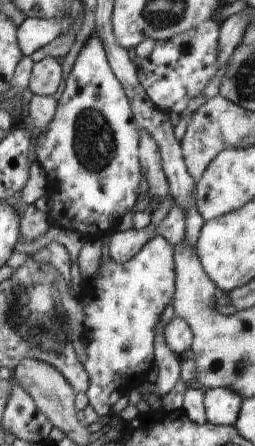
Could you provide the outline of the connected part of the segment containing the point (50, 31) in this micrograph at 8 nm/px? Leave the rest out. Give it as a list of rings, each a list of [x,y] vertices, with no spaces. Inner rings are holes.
[[[28,17],[17,26],[17,41],[24,57],[46,46],[61,34],[60,21]]]

